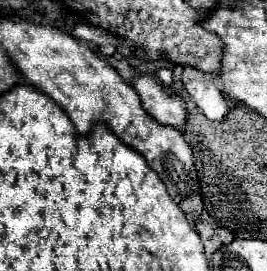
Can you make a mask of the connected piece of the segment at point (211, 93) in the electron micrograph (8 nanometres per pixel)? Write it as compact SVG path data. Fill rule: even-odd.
M183 67L183 87L193 97L197 107L211 121L223 121L229 113L229 103L223 99L221 89L213 75L197 71L193 67Z

